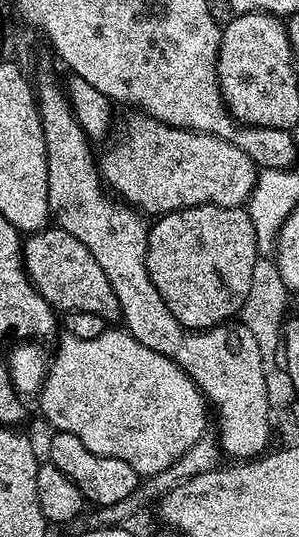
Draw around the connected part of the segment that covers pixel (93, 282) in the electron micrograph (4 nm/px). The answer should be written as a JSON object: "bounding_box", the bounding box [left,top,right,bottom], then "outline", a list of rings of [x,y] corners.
{"bounding_box":[24,226,121,322],"outline":[[[56,226],[32,233],[24,241],[25,272],[29,281],[43,294],[43,298],[58,313],[64,314],[75,310],[91,310],[91,314],[99,314],[107,322],[121,319],[119,298],[115,298],[115,290],[111,290],[111,282],[107,282],[107,274],[103,274],[103,266],[95,262],[95,254],[79,242],[71,234]]]}

